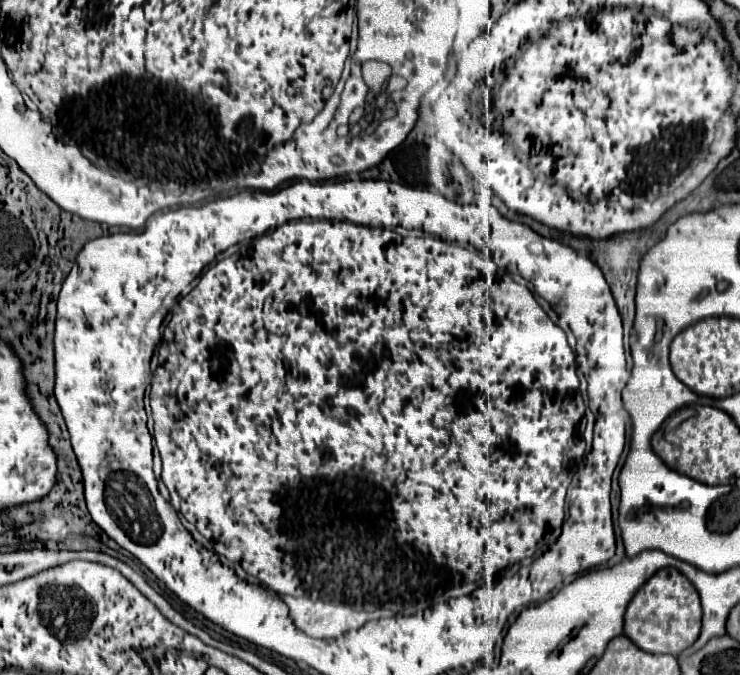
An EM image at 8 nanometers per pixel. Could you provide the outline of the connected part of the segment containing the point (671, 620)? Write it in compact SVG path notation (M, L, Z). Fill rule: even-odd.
M664 567L656 571L632 597L626 609L626 637L640 649L648 653L668 653L678 655L690 647L700 635L702 607L694 585L674 567Z

